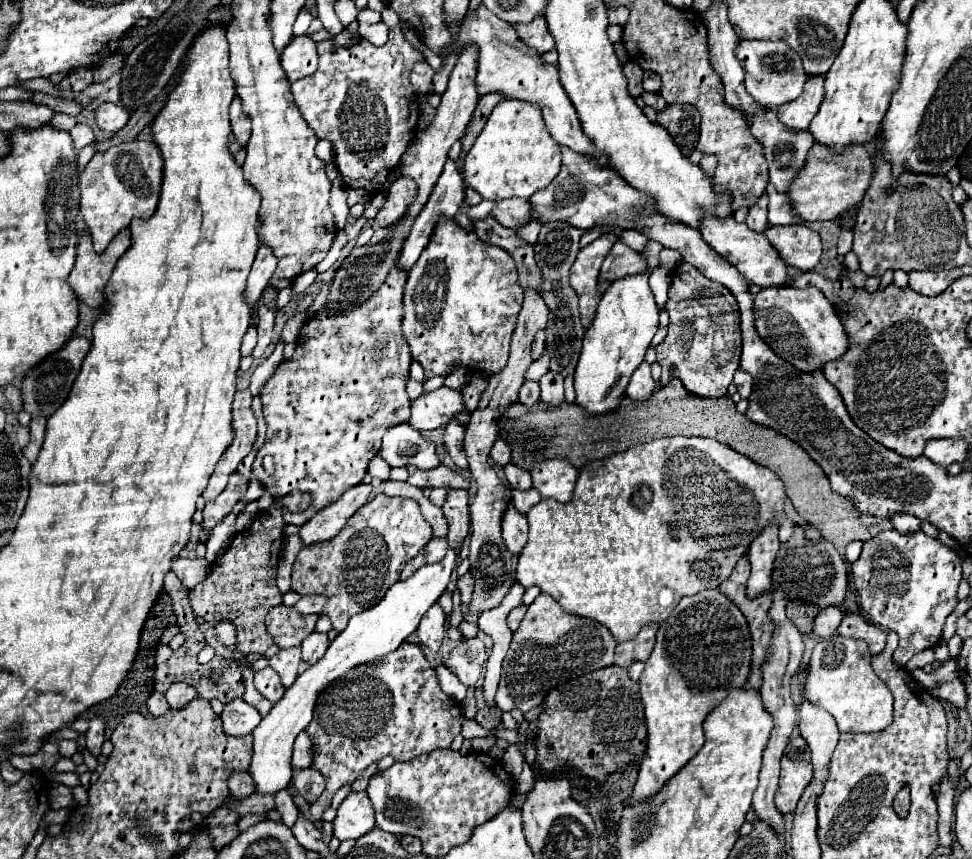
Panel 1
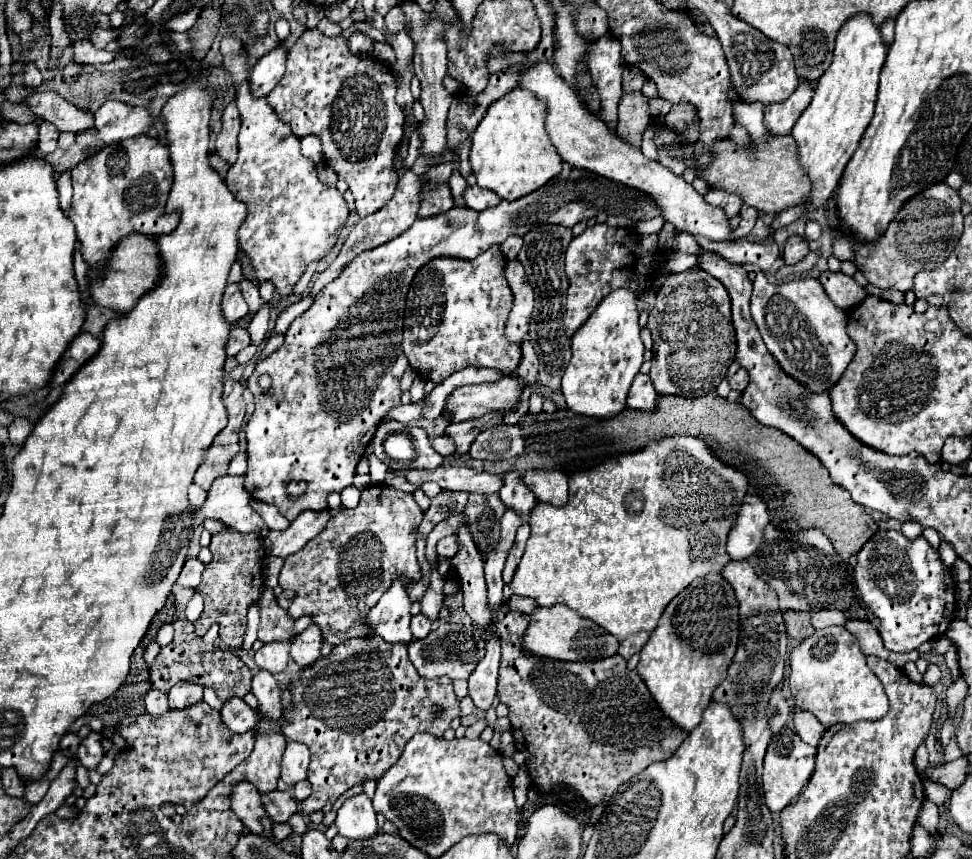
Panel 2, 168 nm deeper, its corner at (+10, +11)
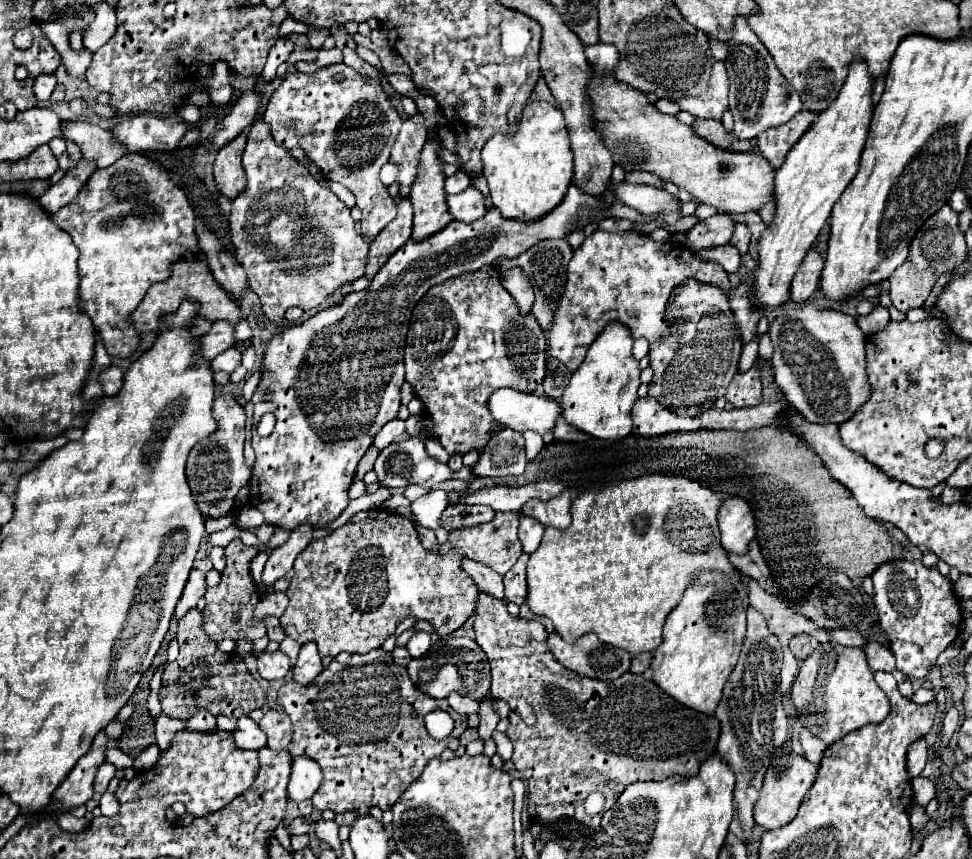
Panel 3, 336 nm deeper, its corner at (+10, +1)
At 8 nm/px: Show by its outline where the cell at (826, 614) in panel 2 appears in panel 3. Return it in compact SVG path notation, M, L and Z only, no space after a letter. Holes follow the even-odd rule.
M832 630L832 642L838 642L842 646L854 646L854 648L864 648L868 640L864 640L856 630Z

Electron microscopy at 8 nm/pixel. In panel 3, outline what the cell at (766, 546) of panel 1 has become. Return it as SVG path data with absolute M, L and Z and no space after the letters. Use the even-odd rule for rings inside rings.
M738 496L722 500L718 508L718 526L722 532L724 550L734 554L746 554L748 544L756 536L754 516L746 500Z

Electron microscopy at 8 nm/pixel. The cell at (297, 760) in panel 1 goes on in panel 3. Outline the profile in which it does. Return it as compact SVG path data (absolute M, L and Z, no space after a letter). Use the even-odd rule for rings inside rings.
M296 756L292 762L292 774L288 782L288 798L294 800L296 804L302 800L310 800L320 784L322 768L318 766L318 762L306 756Z

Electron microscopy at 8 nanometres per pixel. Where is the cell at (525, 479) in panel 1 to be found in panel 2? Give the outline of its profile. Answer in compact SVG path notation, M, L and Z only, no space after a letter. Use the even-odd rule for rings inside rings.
M512 470L512 472L502 474L502 488L498 496L508 508L514 508L516 512L520 512L524 522L528 522L528 514L536 504L536 496L530 492L530 488L526 488L518 472Z

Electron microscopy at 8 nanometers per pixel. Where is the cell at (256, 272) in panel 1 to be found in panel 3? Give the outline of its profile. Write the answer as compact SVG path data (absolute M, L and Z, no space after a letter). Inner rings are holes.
M214 322L212 330L200 338L198 354L206 362L210 362L232 346L232 338L234 338L234 326L230 322Z

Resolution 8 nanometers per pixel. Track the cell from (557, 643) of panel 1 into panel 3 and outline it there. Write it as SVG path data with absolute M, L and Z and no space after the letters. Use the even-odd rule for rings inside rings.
M552 632L548 648L564 668L596 680L616 680L628 672L632 662L632 654L600 642L596 634L586 634L576 644L568 644Z

